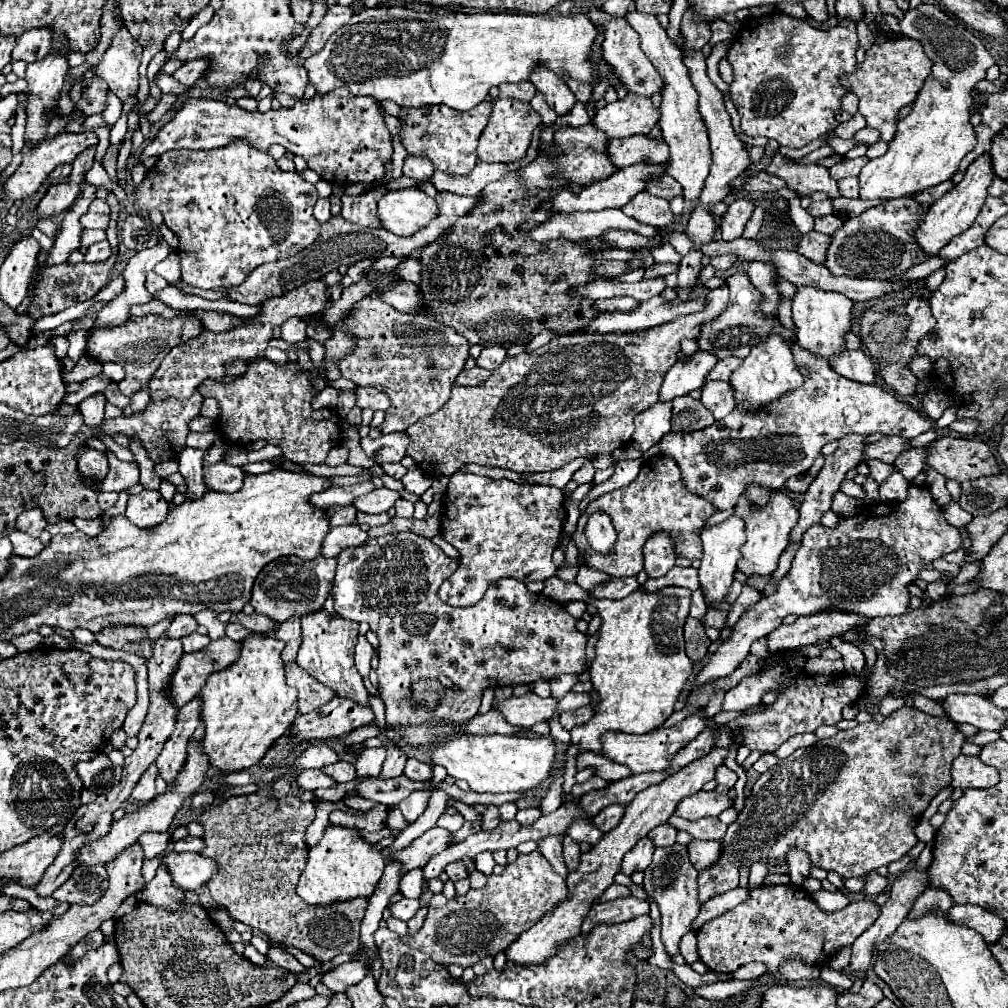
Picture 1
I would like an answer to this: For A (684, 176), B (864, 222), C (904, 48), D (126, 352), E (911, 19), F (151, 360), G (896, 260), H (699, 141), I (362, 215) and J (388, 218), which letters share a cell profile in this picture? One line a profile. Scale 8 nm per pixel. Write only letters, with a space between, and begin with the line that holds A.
A H
B G
C
D F
E
I
J

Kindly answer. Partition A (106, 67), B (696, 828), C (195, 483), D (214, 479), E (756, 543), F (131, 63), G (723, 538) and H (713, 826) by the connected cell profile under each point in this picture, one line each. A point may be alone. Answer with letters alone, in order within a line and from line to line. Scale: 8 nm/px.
A F
B H
C
D
E
G

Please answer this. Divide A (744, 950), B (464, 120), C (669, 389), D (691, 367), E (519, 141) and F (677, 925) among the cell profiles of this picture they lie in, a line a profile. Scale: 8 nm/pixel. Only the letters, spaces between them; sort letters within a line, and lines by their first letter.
A
B
C D
E
F

